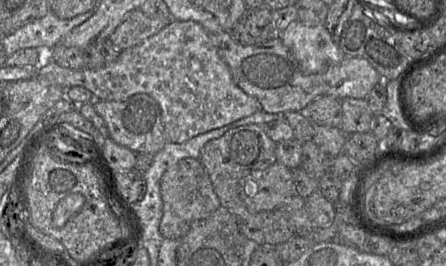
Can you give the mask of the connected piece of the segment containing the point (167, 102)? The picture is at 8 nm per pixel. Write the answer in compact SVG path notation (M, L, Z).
M172 20L155 35L121 51L114 62L105 64L100 69L72 70L61 67L52 60L40 61L34 77L44 85L55 85L65 89L82 86L93 94L95 100L119 101L126 100L135 94L147 94L158 102L166 140L173 143L185 142L260 110L259 102L246 94L233 81L227 64L220 58L211 41L211 34L194 21Z

